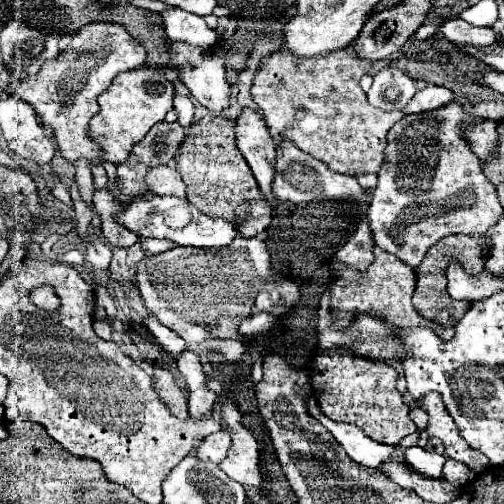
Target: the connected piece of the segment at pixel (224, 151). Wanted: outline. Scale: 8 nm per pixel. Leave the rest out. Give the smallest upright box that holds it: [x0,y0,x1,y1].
[174,116,272,238]

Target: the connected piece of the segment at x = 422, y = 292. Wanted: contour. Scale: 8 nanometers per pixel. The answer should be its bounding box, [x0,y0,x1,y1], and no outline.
[412,234,488,326]

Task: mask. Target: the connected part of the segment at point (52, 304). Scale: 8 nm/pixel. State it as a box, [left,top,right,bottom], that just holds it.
[32,286,58,310]

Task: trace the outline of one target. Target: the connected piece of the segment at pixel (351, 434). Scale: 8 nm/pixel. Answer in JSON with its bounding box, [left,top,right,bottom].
[308,396,392,468]

